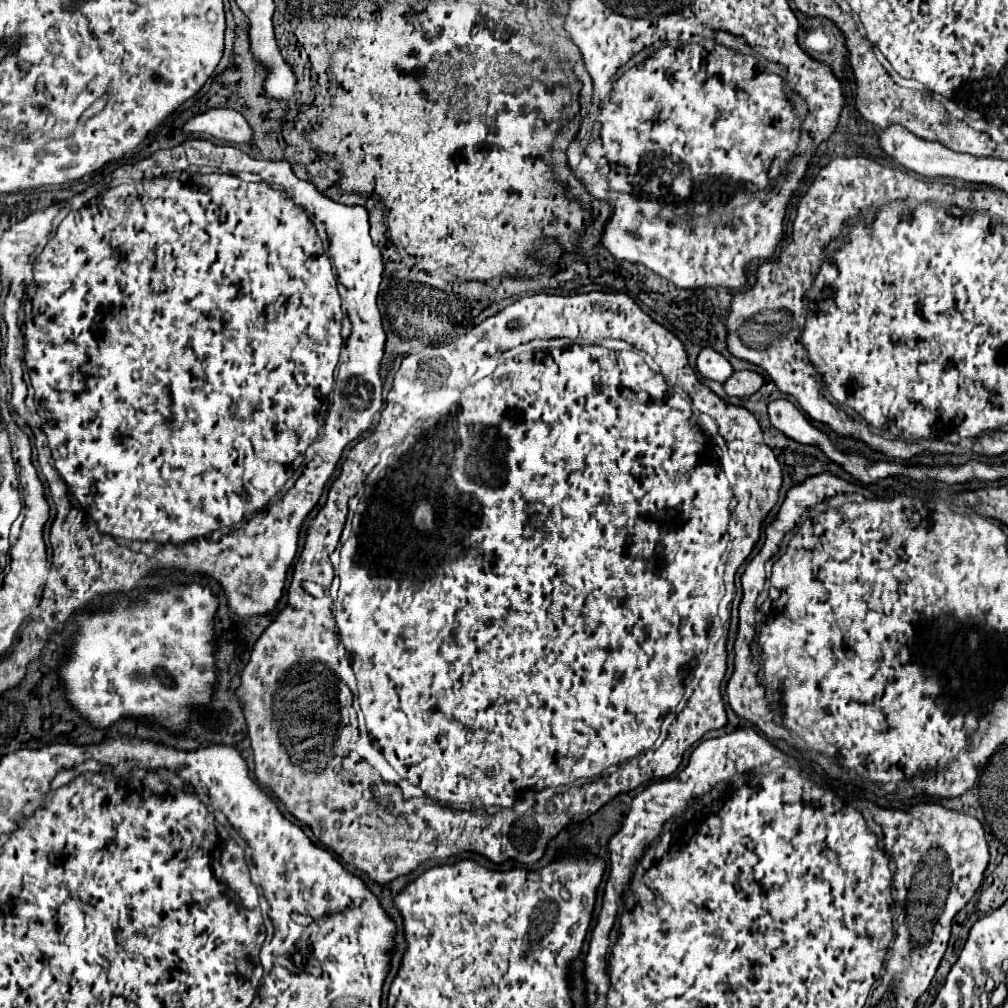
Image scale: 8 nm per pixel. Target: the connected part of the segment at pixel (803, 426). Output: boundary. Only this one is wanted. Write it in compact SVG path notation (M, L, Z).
M773 400L767 412L769 412L771 426L775 426L787 438L799 444L813 444L821 448L829 460L843 464L843 454L839 452L837 456L837 450L835 446L831 446L831 440L821 430L817 430L807 418L801 418L801 412L789 400Z

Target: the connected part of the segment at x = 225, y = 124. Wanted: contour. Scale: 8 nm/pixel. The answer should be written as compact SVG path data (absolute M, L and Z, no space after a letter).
M213 108L203 114L191 116L183 124L183 134L209 134L223 142L249 142L253 136L251 126L247 120L229 108Z

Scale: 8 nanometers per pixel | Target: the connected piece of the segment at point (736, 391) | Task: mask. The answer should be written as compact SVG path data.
M741 370L741 372L733 372L731 378L727 378L723 382L723 390L727 396L735 396L735 398L745 398L755 394L759 388L763 386L763 376L751 370Z

